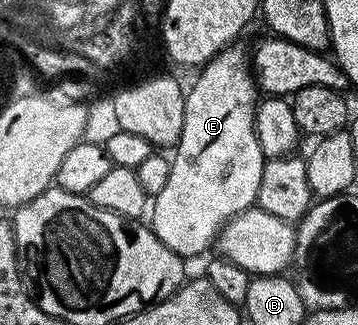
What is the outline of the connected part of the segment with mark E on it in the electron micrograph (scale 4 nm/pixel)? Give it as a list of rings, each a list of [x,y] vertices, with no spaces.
[[[239,46],[224,48],[210,62],[202,65],[199,74],[195,85],[189,88],[183,98],[185,114],[181,138],[170,157],[169,182],[165,182],[161,194],[153,197],[153,203],[149,208],[151,231],[157,234],[157,238],[161,238],[161,242],[165,242],[165,246],[169,246],[169,250],[184,258],[199,256],[210,244],[212,247],[223,225],[237,213],[244,212],[256,203],[261,184],[261,170],[265,163],[255,133],[257,83],[248,53],[243,53]]]

